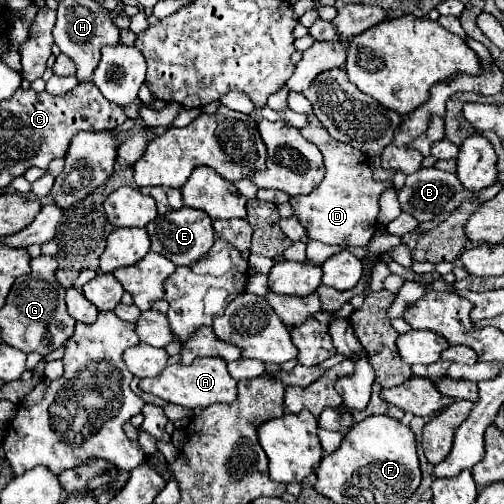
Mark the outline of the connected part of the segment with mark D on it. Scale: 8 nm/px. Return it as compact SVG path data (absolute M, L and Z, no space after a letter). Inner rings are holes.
M310 116L308 126L300 130L300 134L318 146L324 156L324 178L322 182L304 196L292 196L288 202L294 210L294 216L306 228L306 236L310 240L318 240L324 244L338 246L366 246L376 232L378 218L378 198L386 188L392 188L392 182L376 182L372 178L372 170L362 152L354 152L350 144L342 144L334 140L324 126L320 126L318 118Z

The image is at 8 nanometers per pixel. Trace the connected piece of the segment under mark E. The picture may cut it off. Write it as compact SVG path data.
M182 206L180 210L172 210L164 216L156 216L156 220L146 226L146 230L152 240L152 252L168 256L176 266L188 266L200 260L210 252L214 244L214 228L210 216L186 206Z

